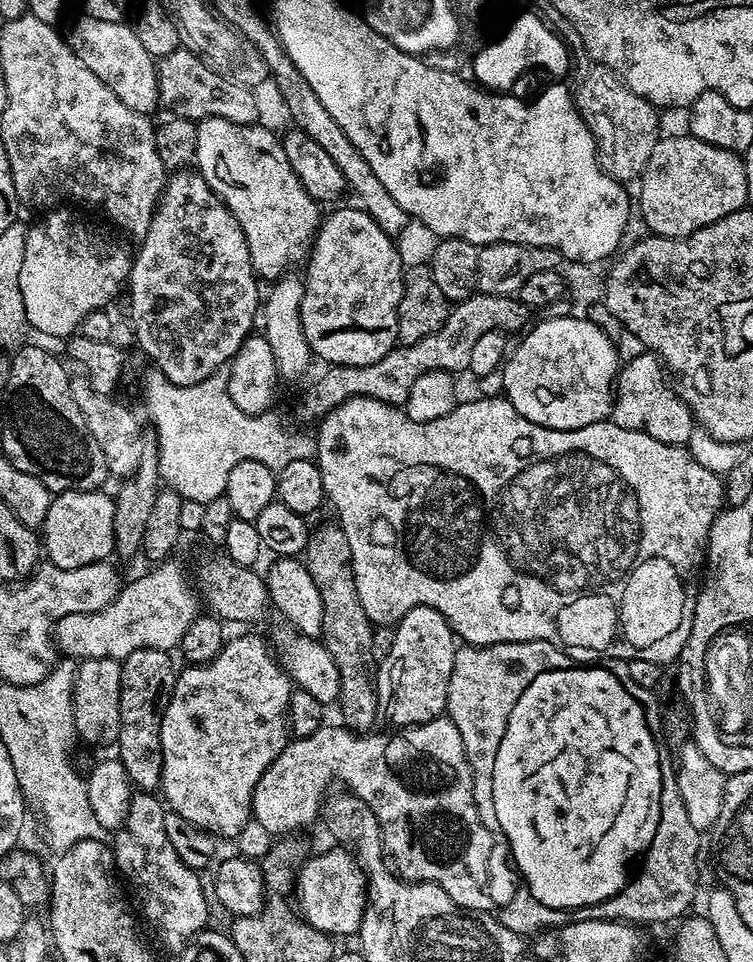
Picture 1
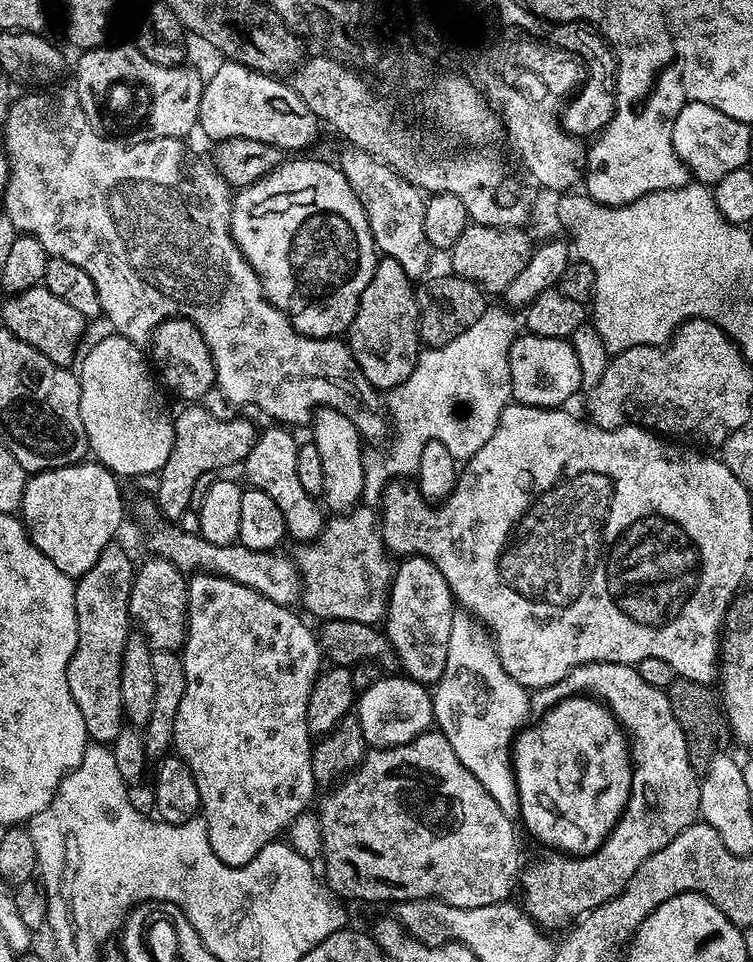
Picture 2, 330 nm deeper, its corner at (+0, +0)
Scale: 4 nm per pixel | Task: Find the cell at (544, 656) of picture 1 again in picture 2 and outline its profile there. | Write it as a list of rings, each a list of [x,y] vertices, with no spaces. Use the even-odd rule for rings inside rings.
[[[593,660],[590,664],[579,664],[574,666],[574,670],[570,670],[570,674],[566,674],[566,678],[562,678],[558,685],[559,699],[565,700],[571,696],[585,693],[588,688],[599,687],[607,697],[605,699],[609,702],[609,705],[613,712],[618,715],[618,719],[623,726],[627,735],[634,741],[634,767],[632,770],[632,793],[628,795],[628,807],[624,809],[620,819],[617,821],[615,829],[611,836],[605,840],[604,845],[600,847],[600,851],[583,858],[556,858],[560,860],[536,860],[533,864],[525,863],[522,871],[518,876],[518,888],[524,891],[524,900],[522,899],[522,907],[527,912],[529,918],[534,921],[535,924],[540,925],[545,930],[553,930],[552,928],[561,928],[561,930],[567,929],[569,925],[573,923],[577,918],[584,915],[585,912],[592,911],[593,908],[599,906],[599,904],[606,903],[607,900],[613,900],[615,896],[620,895],[623,892],[629,882],[634,878],[634,874],[638,870],[638,866],[642,866],[642,862],[646,862],[646,858],[650,858],[650,854],[654,854],[658,850],[662,850],[662,846],[666,846],[670,842],[674,842],[674,838],[678,838],[678,834],[682,834],[682,830],[686,830],[690,825],[697,823],[700,816],[700,780],[698,779],[698,773],[690,766],[690,758],[686,754],[686,738],[682,734],[682,726],[678,726],[678,718],[674,718],[672,713],[672,707],[670,706],[670,698],[668,697],[665,689],[658,686],[650,686],[650,682],[646,682],[646,678],[642,678],[639,667],[631,664],[615,664],[609,660]]]

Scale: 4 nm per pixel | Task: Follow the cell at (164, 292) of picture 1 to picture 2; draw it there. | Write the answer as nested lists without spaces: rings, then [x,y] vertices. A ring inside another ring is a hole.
[[[183,318],[164,320],[152,331],[151,348],[151,363],[165,389],[168,387],[174,395],[181,396],[184,402],[203,401],[200,399],[208,391],[213,391],[216,382],[214,362],[208,352],[208,343],[202,338],[196,324],[191,324],[189,320]]]

